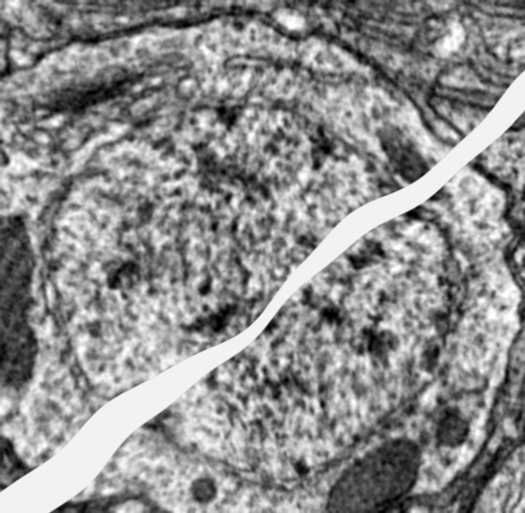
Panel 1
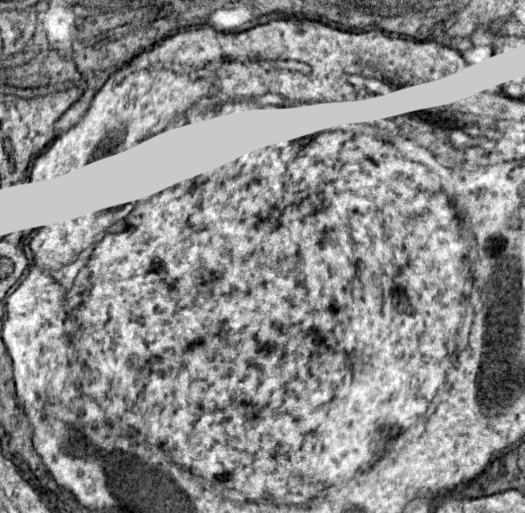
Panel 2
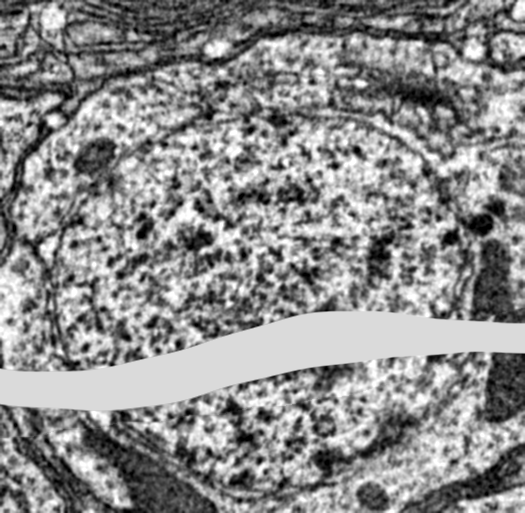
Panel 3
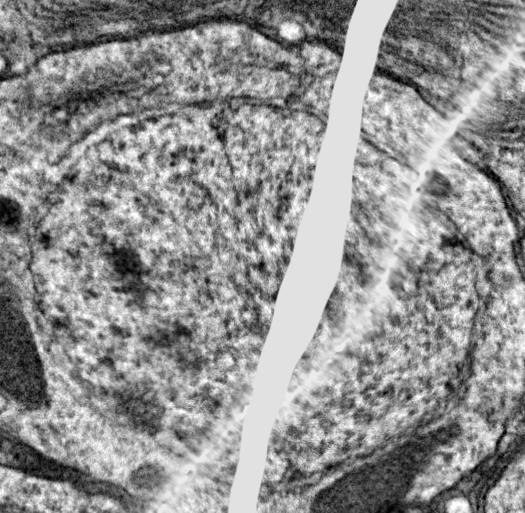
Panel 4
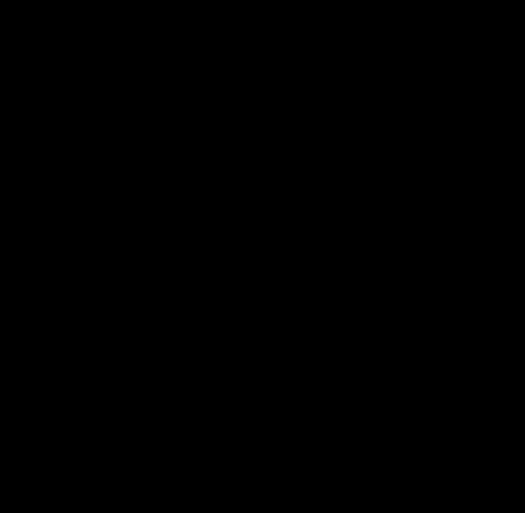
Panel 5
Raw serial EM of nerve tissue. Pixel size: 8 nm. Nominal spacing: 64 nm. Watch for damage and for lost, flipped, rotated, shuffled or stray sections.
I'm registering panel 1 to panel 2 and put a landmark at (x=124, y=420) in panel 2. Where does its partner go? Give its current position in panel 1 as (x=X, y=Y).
(x=395, y=406)

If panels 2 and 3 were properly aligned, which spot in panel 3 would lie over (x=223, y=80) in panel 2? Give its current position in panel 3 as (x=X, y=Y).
(x=218, y=103)

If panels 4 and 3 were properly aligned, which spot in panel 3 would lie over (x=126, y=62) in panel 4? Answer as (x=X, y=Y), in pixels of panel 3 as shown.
(x=376, y=60)

